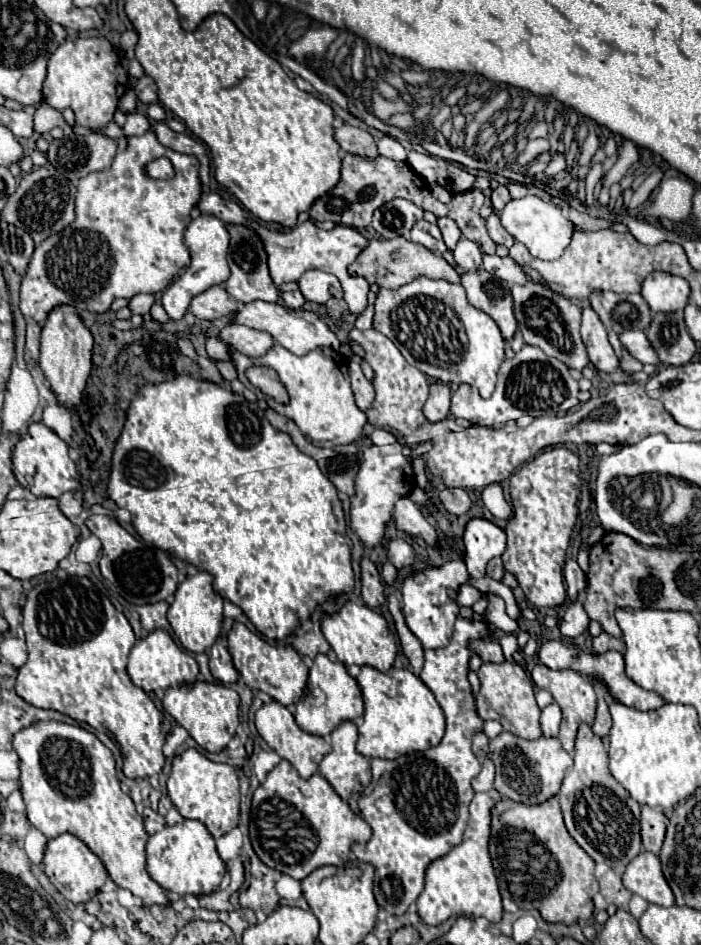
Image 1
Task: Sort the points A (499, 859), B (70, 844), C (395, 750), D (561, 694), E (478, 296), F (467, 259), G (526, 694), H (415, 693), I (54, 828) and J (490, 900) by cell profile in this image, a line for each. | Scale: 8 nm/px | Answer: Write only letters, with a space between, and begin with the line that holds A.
A
B
C H
D
E
F
G
I
J

